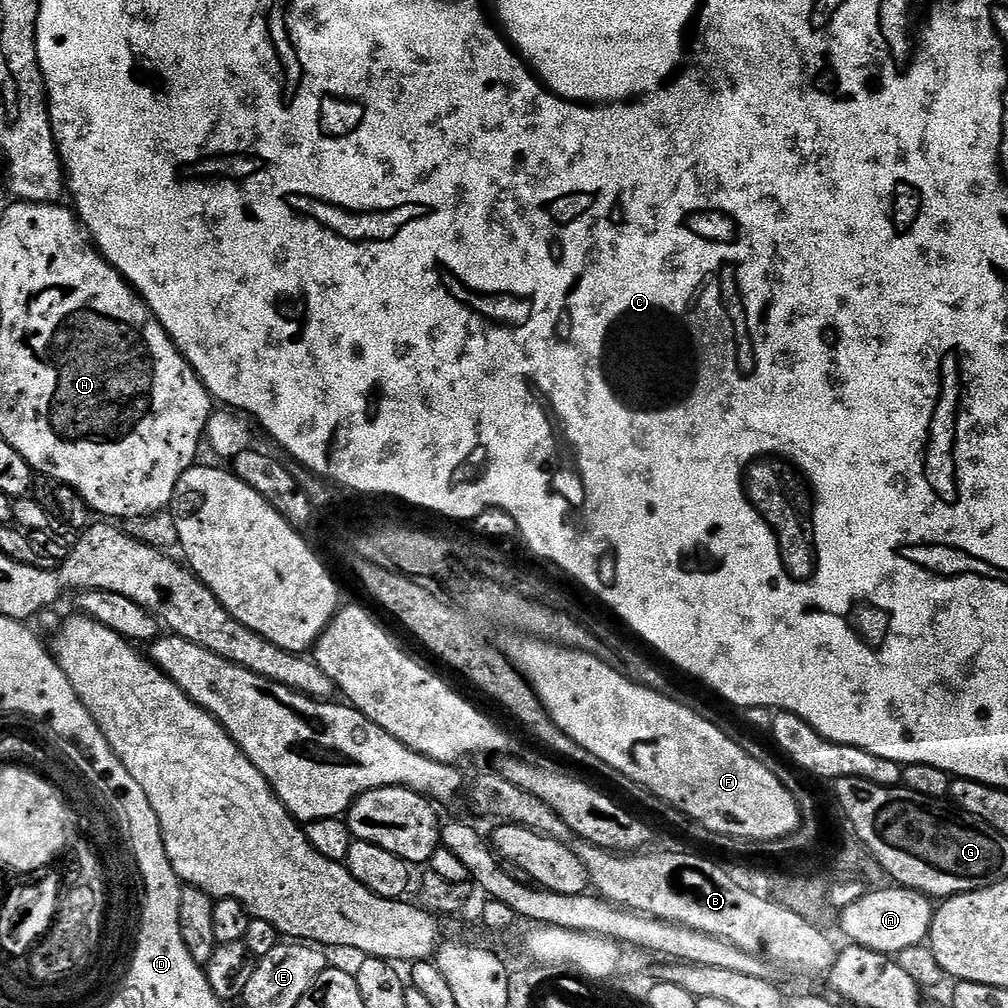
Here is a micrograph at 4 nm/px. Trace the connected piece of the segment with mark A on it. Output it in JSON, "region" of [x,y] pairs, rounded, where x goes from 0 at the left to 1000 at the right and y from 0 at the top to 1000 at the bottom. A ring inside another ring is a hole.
{"region":[[[884,880],[873,881],[870,885],[858,884],[851,895],[843,895],[843,899],[832,902],[833,917],[848,939],[890,946],[889,944],[901,944],[913,936],[916,938],[922,932],[927,906],[926,894],[916,885],[909,885],[905,881]]]}

